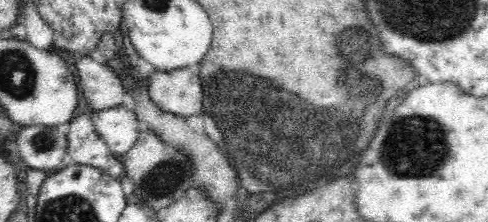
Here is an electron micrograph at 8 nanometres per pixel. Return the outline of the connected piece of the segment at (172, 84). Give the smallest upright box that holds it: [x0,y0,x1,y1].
[147,69,203,118]

